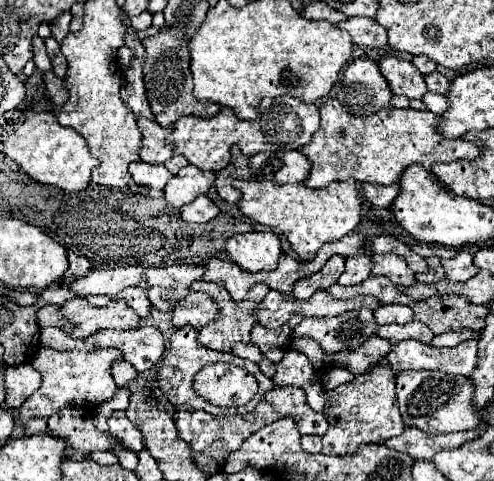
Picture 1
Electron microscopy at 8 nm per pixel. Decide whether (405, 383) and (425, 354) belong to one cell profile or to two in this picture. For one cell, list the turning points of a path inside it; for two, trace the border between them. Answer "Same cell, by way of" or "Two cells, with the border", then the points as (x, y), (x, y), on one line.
Two cells, with the border (395, 377), (398, 377), (402, 372), (405, 372), (406, 370), (439, 370), (440, 372), (445, 372), (446, 374), (469, 377)

